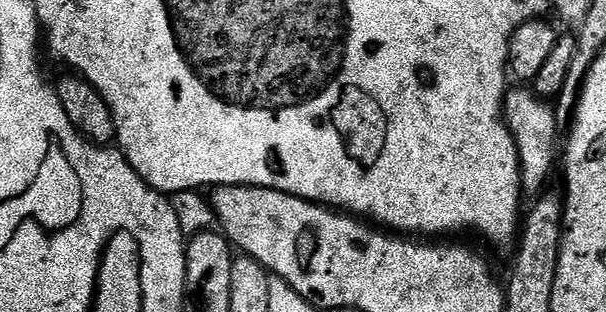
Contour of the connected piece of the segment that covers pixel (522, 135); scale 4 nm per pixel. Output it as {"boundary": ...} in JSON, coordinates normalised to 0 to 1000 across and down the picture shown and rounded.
{"boundary":[[[853,282],[860,288],[842,285],[833,304],[833,333],[830,343],[830,388],[840,407],[847,429],[847,446],[853,465],[853,497],[860,516],[860,606],[868,625],[880,622],[886,628],[901,606],[899,580],[906,571],[906,554],[913,545],[913,516],[921,516],[922,468],[919,481],[919,356],[901,317],[888,308],[878,285]]]}

